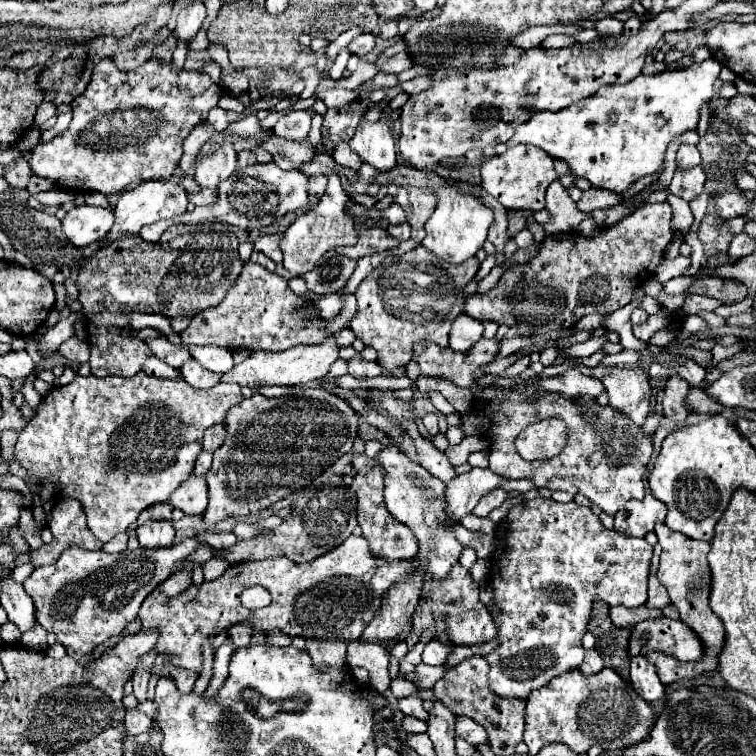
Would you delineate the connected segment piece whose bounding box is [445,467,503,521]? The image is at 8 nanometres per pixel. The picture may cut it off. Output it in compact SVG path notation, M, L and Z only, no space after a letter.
M475 467L469 473L455 477L453 481L449 481L449 489L445 493L445 497L449 497L449 517L459 521L475 509L483 495L499 489L501 485L501 477L497 477L491 469L481 467Z

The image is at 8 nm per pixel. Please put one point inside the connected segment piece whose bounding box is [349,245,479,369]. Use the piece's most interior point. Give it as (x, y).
(414, 298)

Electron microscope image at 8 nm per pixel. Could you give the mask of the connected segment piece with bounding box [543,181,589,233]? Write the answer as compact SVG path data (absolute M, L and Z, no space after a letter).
M553 181L547 189L545 209L551 213L551 221L543 225L547 233L575 231L577 225L589 217L589 213L583 213L575 207L575 201L569 197L567 189L559 181Z

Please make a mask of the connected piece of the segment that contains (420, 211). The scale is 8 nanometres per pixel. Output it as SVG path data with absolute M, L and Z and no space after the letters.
M399 187L395 201L403 207L409 209L409 225L411 225L411 239L421 243L426 233L423 231L425 221L429 219L429 215L433 213L433 209L437 207L437 195L435 191L427 191L427 189L417 189L417 187Z

